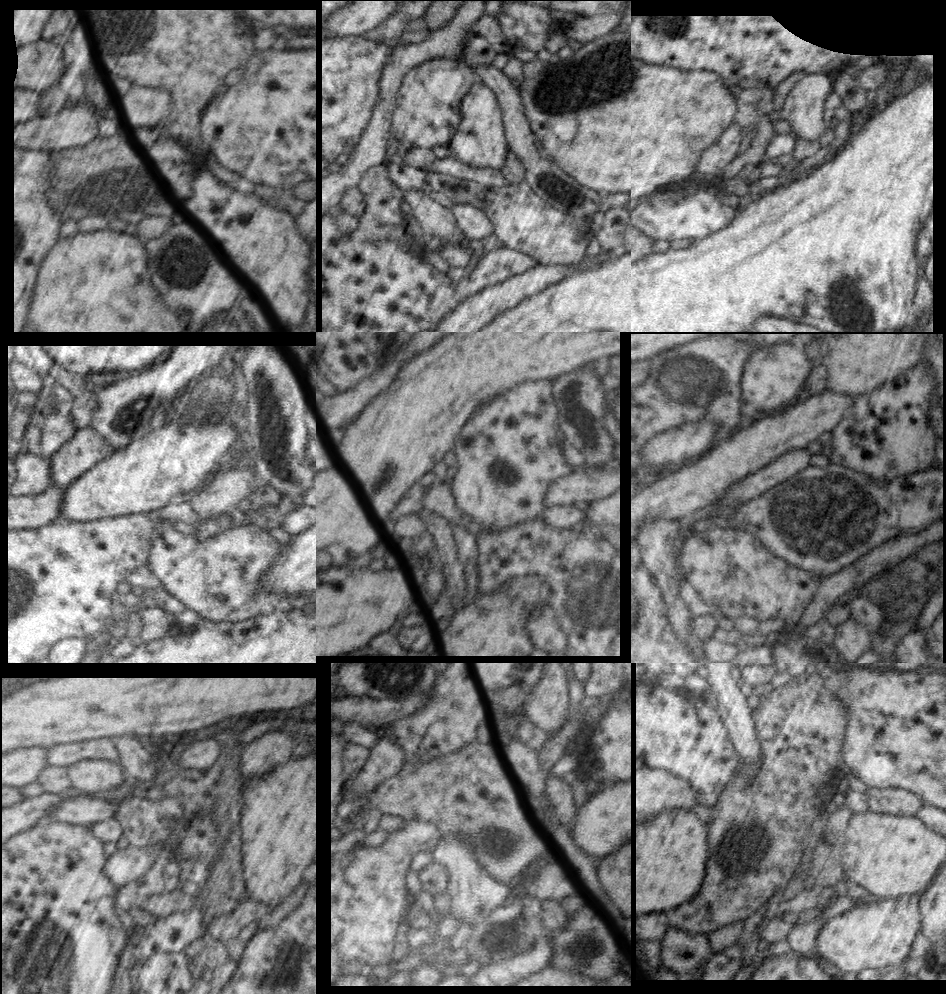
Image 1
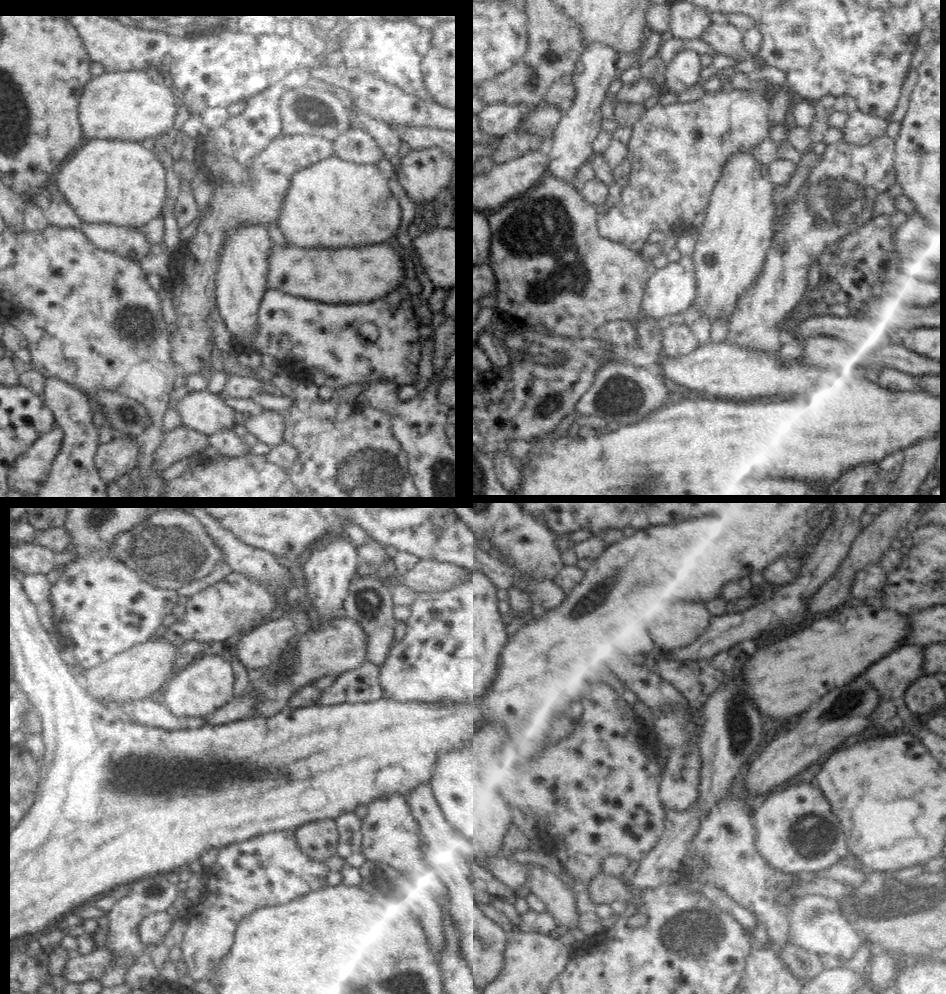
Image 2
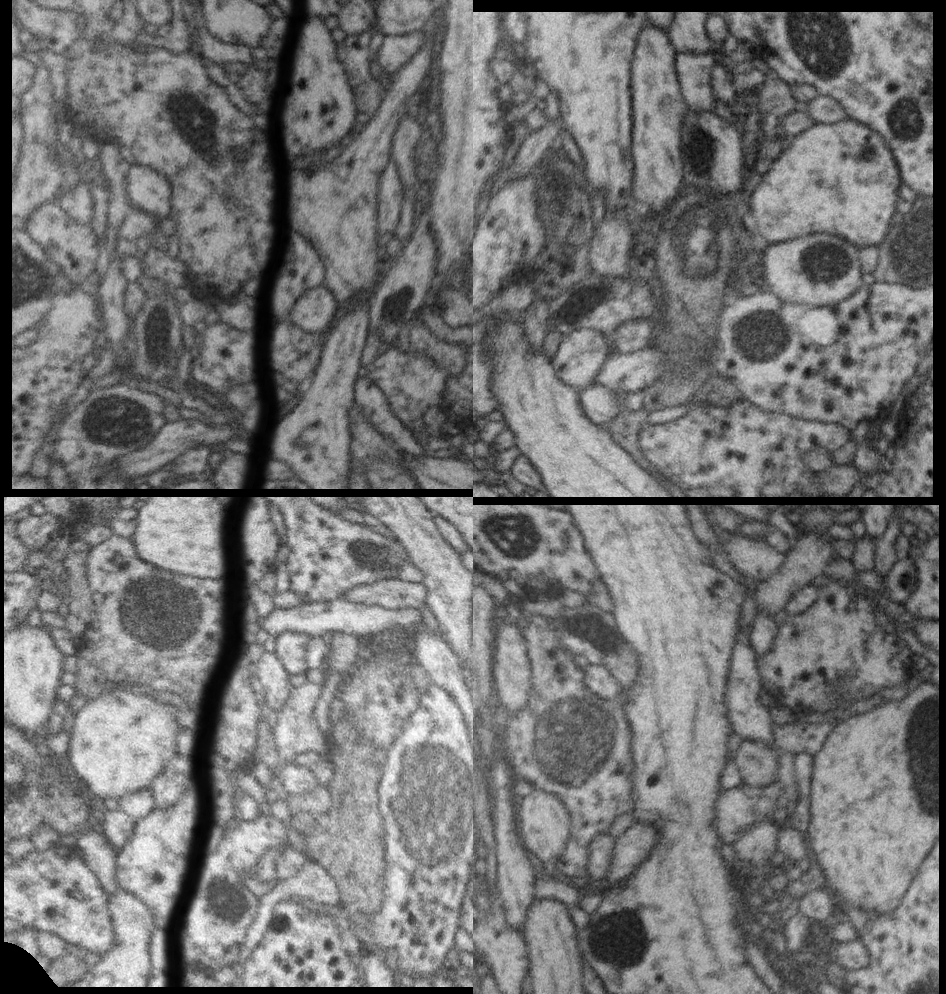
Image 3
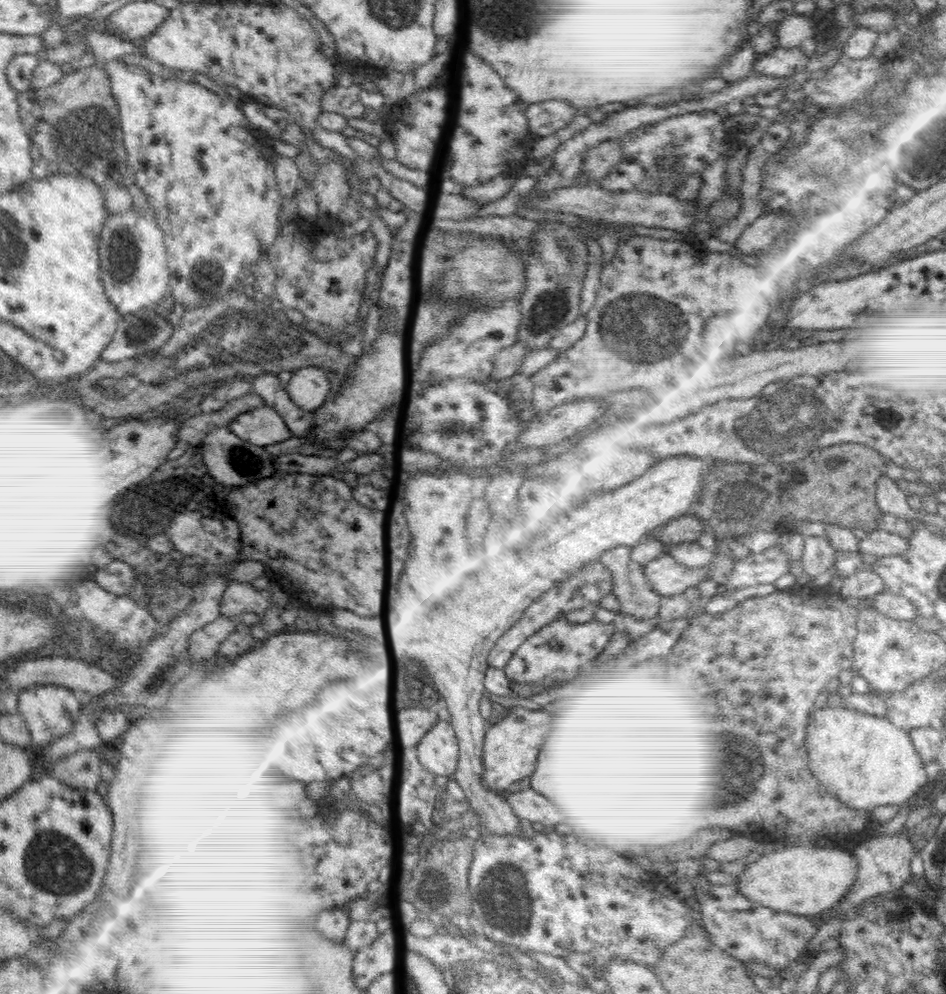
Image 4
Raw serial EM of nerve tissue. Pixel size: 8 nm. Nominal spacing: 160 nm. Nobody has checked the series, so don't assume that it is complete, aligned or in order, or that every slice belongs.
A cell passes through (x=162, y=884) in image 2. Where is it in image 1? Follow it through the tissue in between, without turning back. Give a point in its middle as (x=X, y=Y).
(x=803, y=107)

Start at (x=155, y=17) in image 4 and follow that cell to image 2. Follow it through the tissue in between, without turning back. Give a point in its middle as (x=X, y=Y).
(x=838, y=982)

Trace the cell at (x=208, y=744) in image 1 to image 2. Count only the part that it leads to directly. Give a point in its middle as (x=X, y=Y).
(x=830, y=353)

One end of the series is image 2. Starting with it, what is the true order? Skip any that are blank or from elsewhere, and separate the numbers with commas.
2, 1, 3, 4

